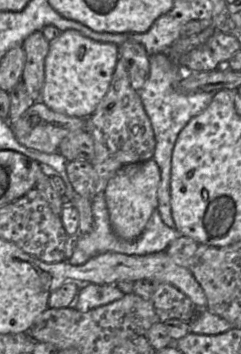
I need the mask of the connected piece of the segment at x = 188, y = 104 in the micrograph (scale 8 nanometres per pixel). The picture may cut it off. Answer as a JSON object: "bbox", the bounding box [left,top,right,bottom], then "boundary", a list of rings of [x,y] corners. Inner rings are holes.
{"bbox":[138,53,216,229],"boundary":[[[165,53],[149,56],[149,75],[138,90],[145,112],[151,122],[155,137],[153,160],[160,168],[160,184],[158,188],[158,210],[165,225],[174,229],[175,223],[171,214],[170,178],[173,147],[180,131],[196,115],[203,112],[212,102],[216,92],[182,94],[177,91],[178,83],[184,79],[185,71],[173,64]]]}

